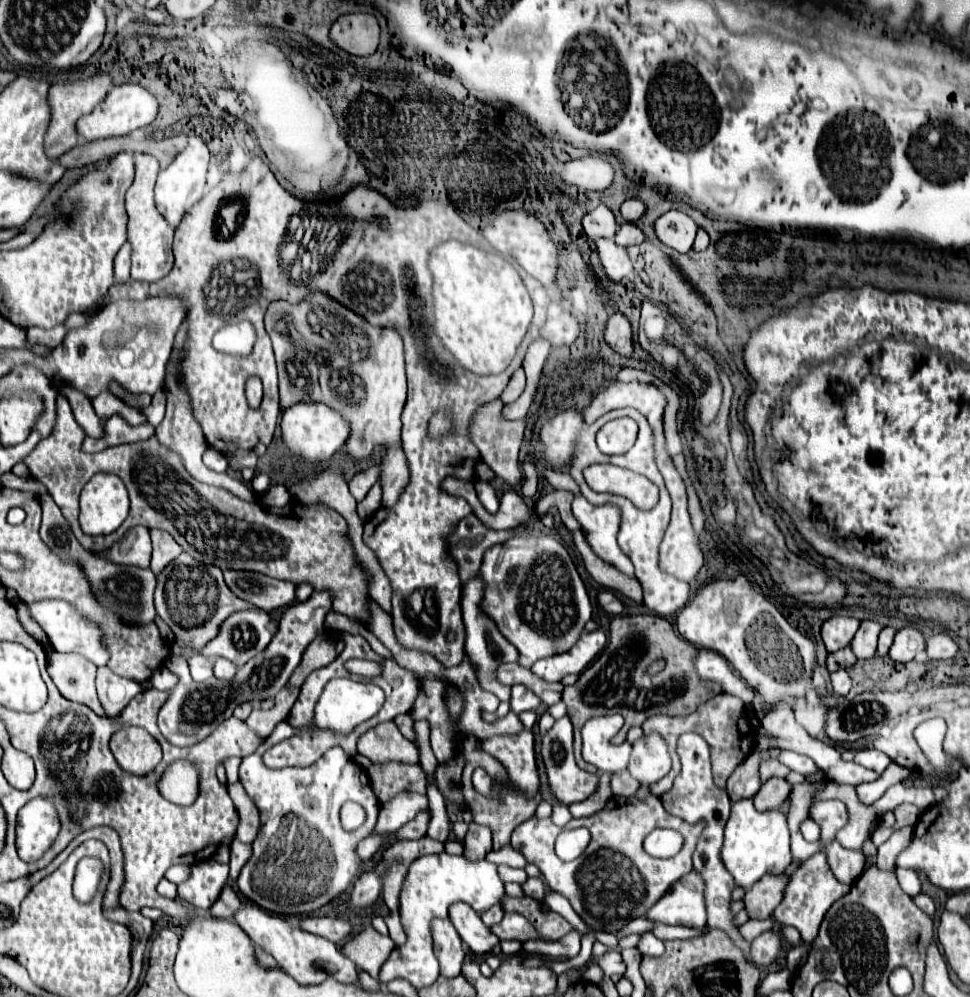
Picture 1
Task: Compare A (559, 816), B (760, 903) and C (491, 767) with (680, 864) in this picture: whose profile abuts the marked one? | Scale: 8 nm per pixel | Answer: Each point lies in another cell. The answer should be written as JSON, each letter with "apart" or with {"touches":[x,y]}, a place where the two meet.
{"A":{"touches":[554,823]},"B":"apart","C":{"touches":[517,825]}}

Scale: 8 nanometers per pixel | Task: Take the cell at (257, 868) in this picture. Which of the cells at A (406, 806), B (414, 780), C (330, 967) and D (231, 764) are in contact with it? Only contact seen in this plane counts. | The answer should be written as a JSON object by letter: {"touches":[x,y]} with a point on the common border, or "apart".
{"A":{"touches":[376,819]},"B":{"touches":[371,788]},"C":{"touches":[274,913]},"D":{"touches":[238,768]}}

